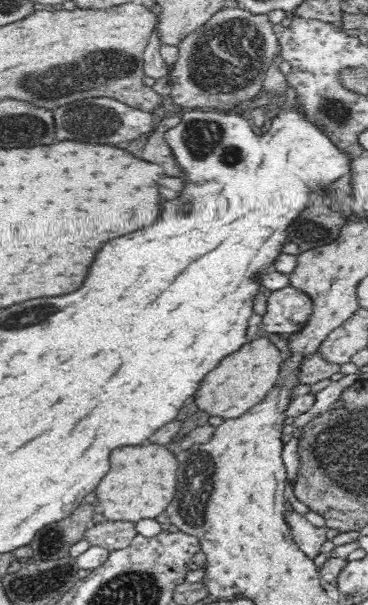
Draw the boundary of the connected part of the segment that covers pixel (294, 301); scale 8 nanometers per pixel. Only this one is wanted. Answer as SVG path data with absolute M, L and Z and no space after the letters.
M292 286L267 292L267 310L262 330L269 333L290 333L298 328L312 309L310 298Z

